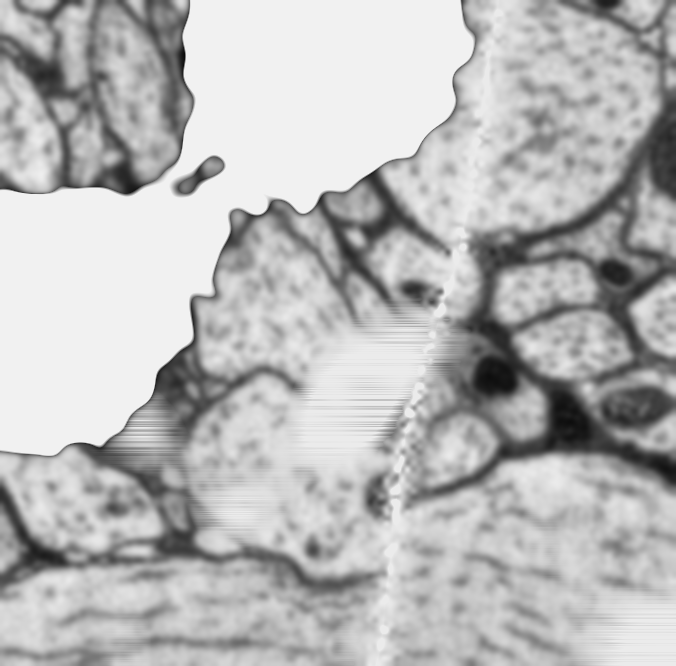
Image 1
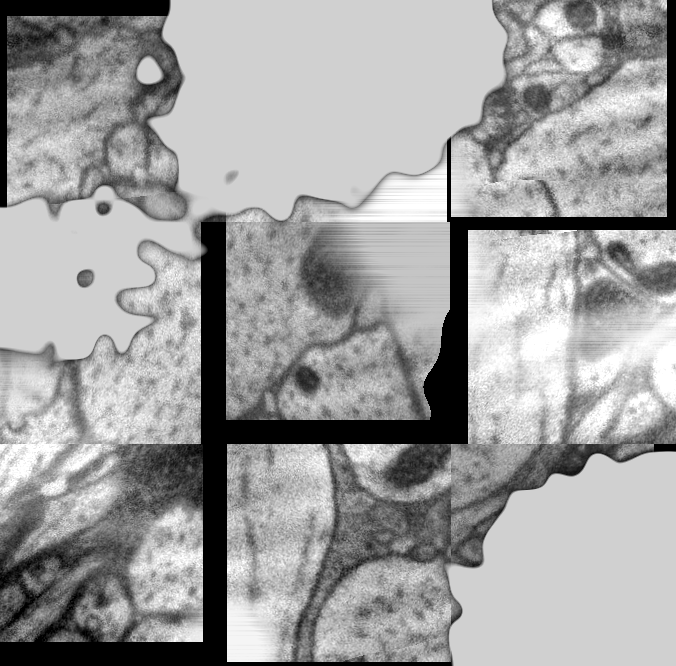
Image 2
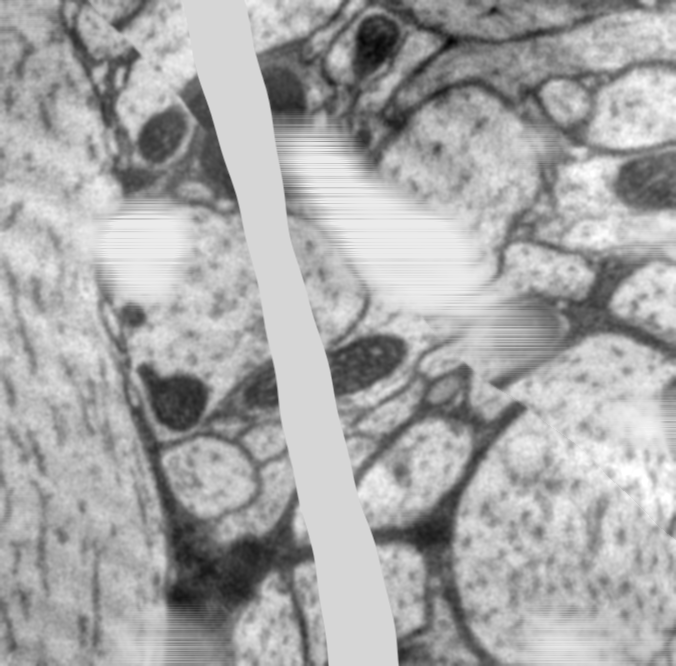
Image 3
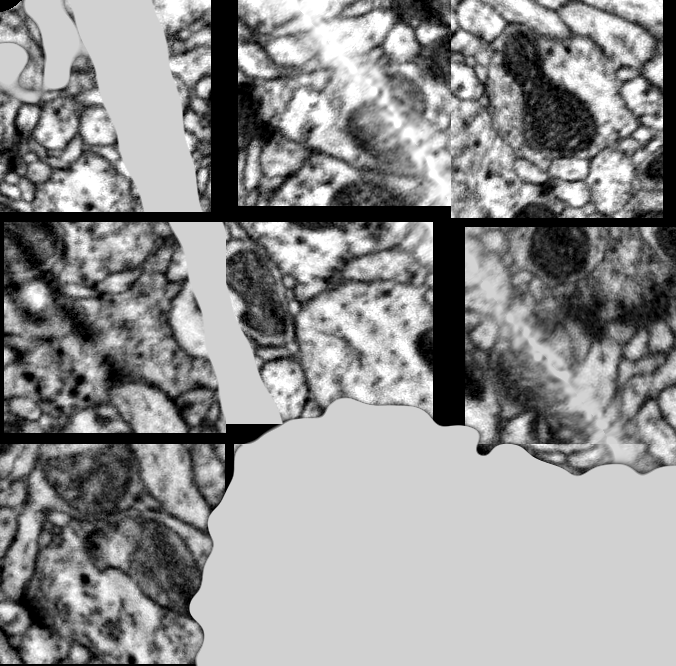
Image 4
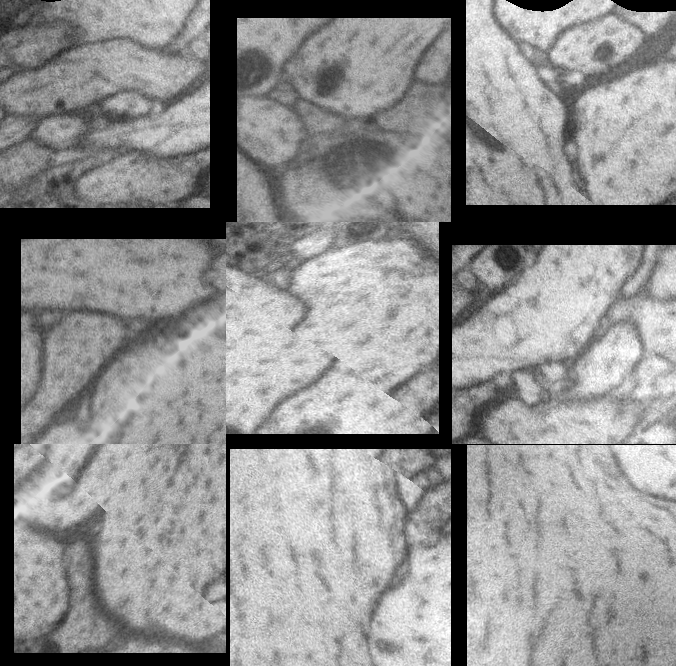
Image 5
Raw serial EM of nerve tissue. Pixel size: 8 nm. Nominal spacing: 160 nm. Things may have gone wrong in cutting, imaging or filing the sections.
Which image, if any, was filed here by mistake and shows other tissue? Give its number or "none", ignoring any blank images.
4

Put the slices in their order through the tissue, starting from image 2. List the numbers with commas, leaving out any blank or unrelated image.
2, 3, 1, 5

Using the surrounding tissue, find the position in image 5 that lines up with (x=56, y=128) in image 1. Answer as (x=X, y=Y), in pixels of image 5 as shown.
(x=545, y=351)

